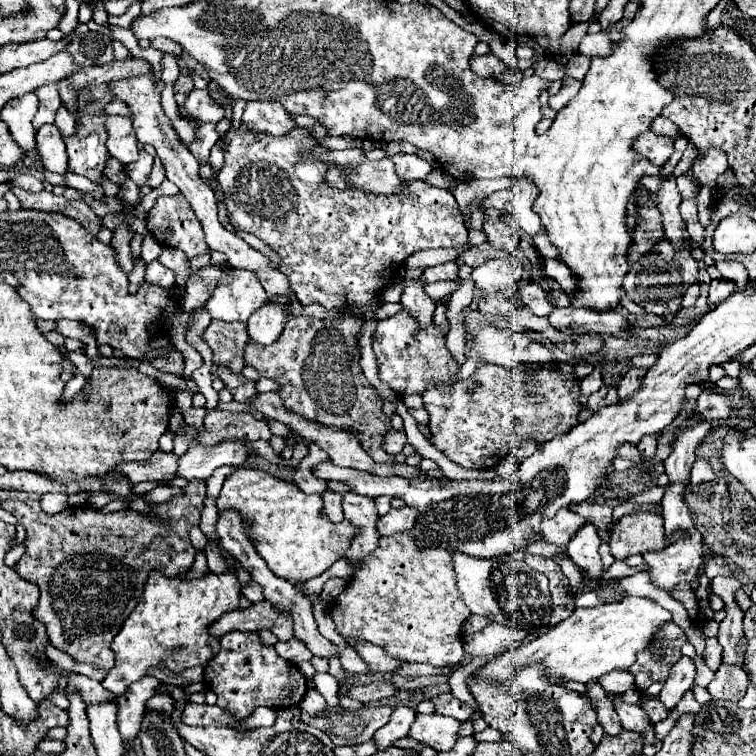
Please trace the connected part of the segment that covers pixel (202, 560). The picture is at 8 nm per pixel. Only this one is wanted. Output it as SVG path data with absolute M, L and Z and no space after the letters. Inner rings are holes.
M198 551L190 571L183 578L186 580L197 579L209 572L205 554Z

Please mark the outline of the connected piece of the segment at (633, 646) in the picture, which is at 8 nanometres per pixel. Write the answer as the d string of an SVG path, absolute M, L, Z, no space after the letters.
M628 597L620 603L576 609L568 619L550 627L544 635L482 665L476 671L476 677L500 685L512 679L518 669L530 663L540 663L552 685L562 685L566 681L588 683L614 669L628 669L634 663L636 653L644 651L644 647L648 647L648 639L652 639L658 627L670 619L672 617L666 609L646 597Z

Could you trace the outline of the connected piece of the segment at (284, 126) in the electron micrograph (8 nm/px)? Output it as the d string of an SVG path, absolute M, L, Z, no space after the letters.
M272 101L246 103L242 125L252 131L268 131L270 135L276 135L276 137L288 135L298 127L294 119L284 111L284 107Z

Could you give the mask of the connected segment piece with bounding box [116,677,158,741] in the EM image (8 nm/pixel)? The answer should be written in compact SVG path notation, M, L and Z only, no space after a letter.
M154 677L140 679L132 683L122 697L118 697L118 721L116 723L124 741L136 739L142 717L144 717L146 701L156 693L156 685L158 685L158 679Z

